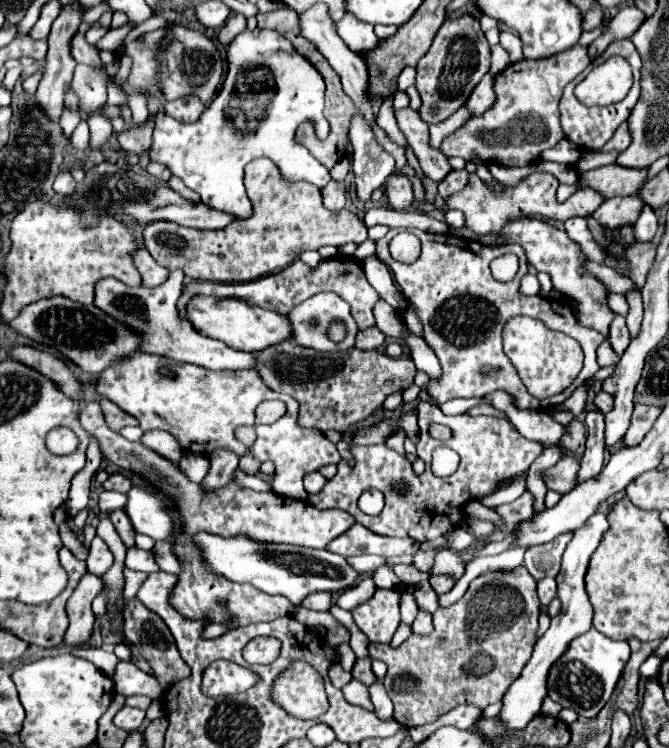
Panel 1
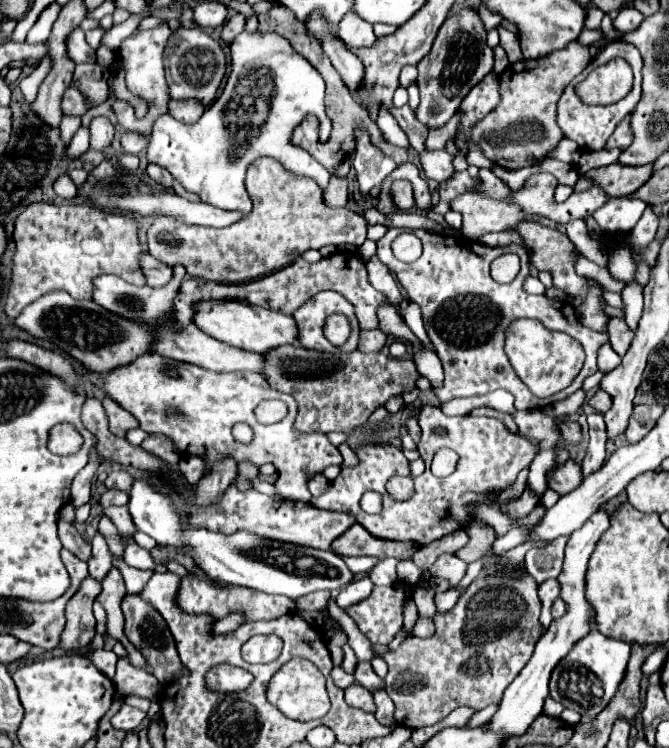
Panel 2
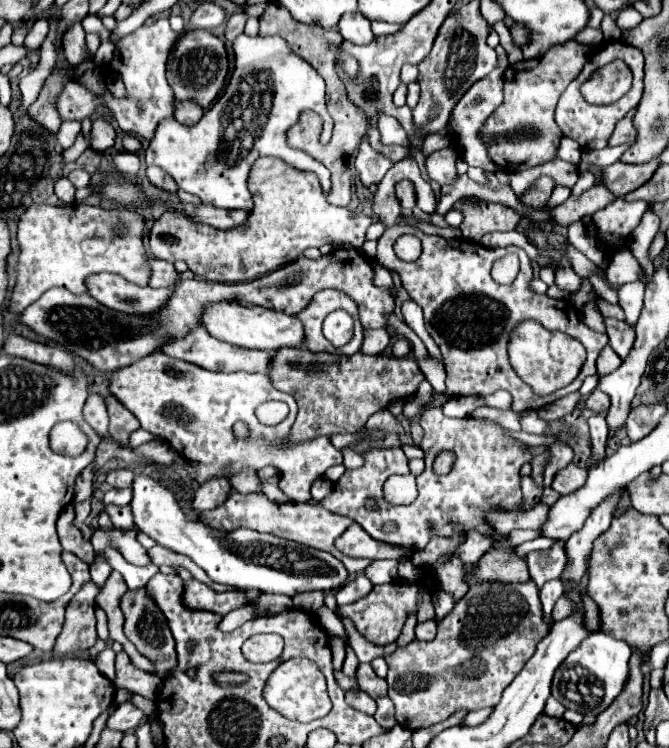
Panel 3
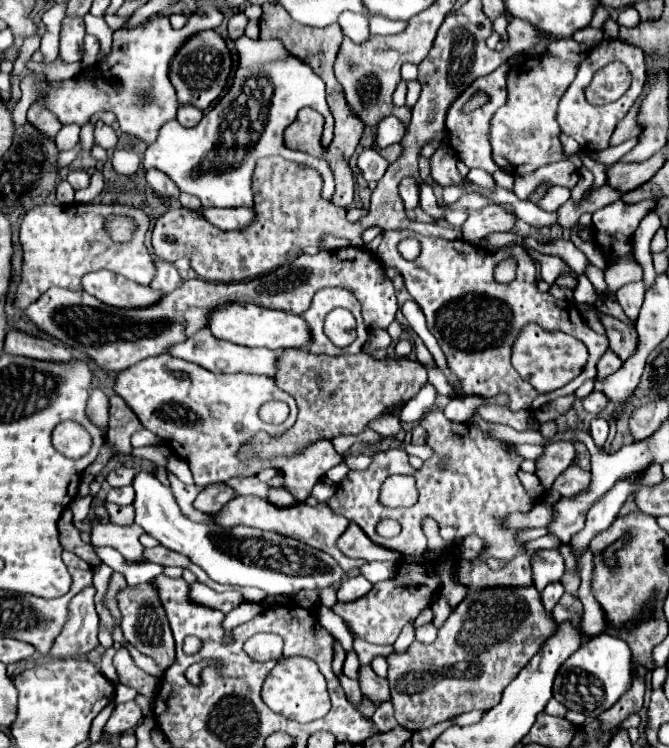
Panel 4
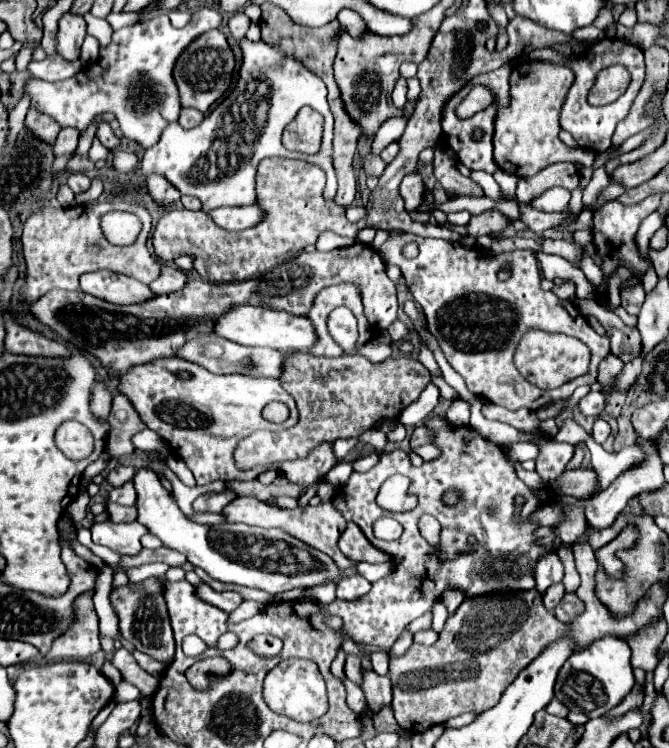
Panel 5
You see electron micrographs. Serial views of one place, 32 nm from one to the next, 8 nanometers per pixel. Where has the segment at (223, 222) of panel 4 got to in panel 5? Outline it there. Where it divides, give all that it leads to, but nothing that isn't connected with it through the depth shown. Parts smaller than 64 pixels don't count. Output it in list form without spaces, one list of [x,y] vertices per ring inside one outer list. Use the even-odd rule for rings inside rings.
[[[252,204],[252,206],[238,206],[238,208],[218,208],[218,210],[212,210],[210,216],[220,228],[240,232],[260,224],[266,212],[258,204]]]

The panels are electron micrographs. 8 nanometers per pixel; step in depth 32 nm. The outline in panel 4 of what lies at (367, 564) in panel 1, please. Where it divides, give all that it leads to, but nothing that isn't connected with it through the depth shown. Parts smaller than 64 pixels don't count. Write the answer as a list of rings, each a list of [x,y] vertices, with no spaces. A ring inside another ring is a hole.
[[[236,496],[232,498],[218,514],[216,514],[216,524],[220,526],[236,526],[236,524],[246,524],[246,526],[254,526],[254,528],[260,528],[260,530],[276,530],[284,536],[290,536],[294,540],[300,540],[304,544],[310,544],[312,548],[316,550],[322,550],[322,552],[328,552],[340,566],[348,570],[358,570],[362,564],[366,562],[360,562],[360,559],[348,558],[344,556],[338,548],[336,548],[336,540],[340,538],[340,534],[346,530],[348,526],[348,520],[336,512],[330,512],[328,504],[320,502],[316,506],[310,506],[310,504],[296,504],[292,508],[278,508],[274,504],[270,504],[268,500],[262,500],[258,496]]]

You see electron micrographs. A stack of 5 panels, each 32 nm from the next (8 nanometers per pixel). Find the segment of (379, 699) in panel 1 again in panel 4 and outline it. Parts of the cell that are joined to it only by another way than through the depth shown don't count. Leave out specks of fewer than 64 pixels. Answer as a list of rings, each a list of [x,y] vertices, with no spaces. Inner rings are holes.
[[[390,702],[380,704],[378,710],[374,712],[372,720],[374,720],[374,724],[376,724],[376,728],[378,728],[380,732],[390,732],[392,728],[398,726],[398,722],[396,722],[396,718],[394,718],[394,708],[392,708]]]

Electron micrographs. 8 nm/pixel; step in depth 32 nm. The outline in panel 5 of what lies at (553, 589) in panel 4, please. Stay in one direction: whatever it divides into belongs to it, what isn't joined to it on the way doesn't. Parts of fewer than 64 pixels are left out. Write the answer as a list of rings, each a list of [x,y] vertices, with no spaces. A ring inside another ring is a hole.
[[[554,584],[554,586],[548,588],[548,592],[544,594],[544,606],[552,612],[552,610],[558,606],[558,602],[562,600],[562,596],[564,596],[564,586],[562,586],[562,584]]]

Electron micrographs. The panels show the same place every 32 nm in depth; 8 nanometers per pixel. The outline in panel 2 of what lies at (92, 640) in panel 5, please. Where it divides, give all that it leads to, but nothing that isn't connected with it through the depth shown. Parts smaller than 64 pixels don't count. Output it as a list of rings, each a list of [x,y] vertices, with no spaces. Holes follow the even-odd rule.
[[[88,576],[82,588],[70,598],[66,604],[66,628],[60,636],[58,650],[62,652],[78,652],[86,648],[96,634],[96,618],[92,614],[94,598],[100,594],[100,582]]]

